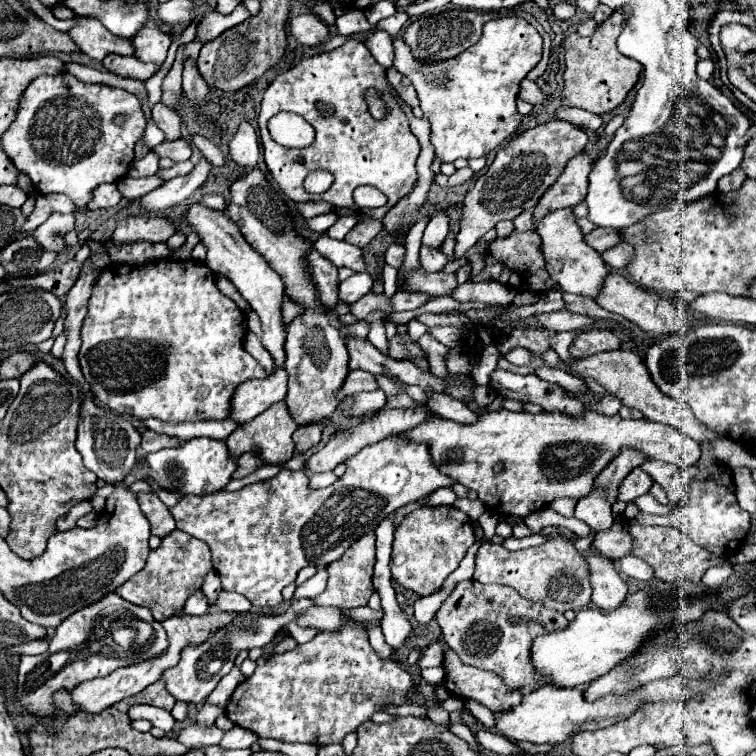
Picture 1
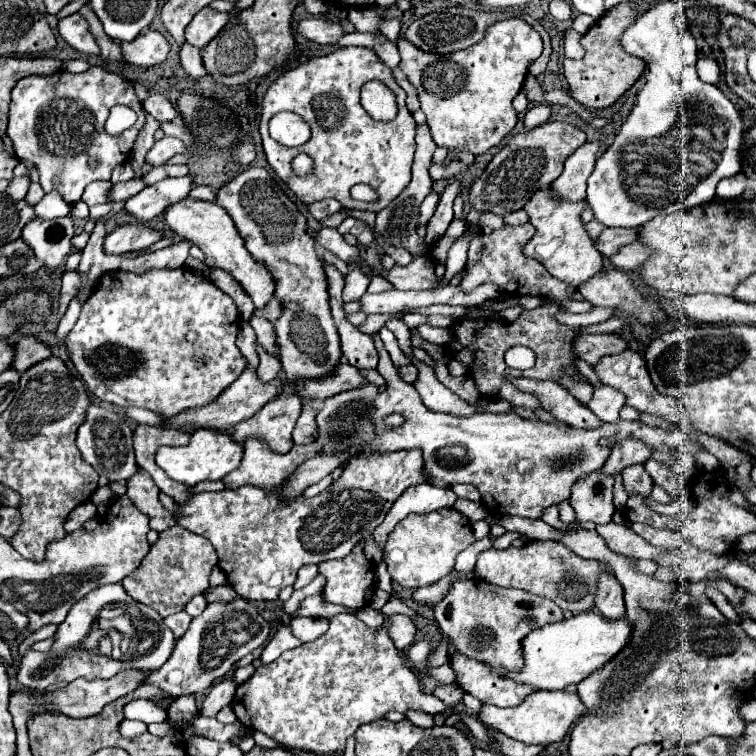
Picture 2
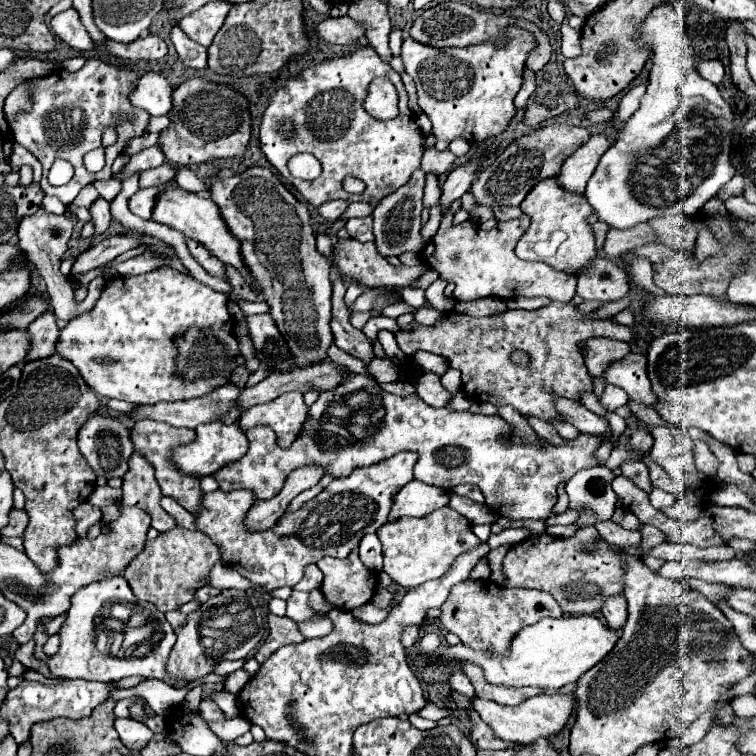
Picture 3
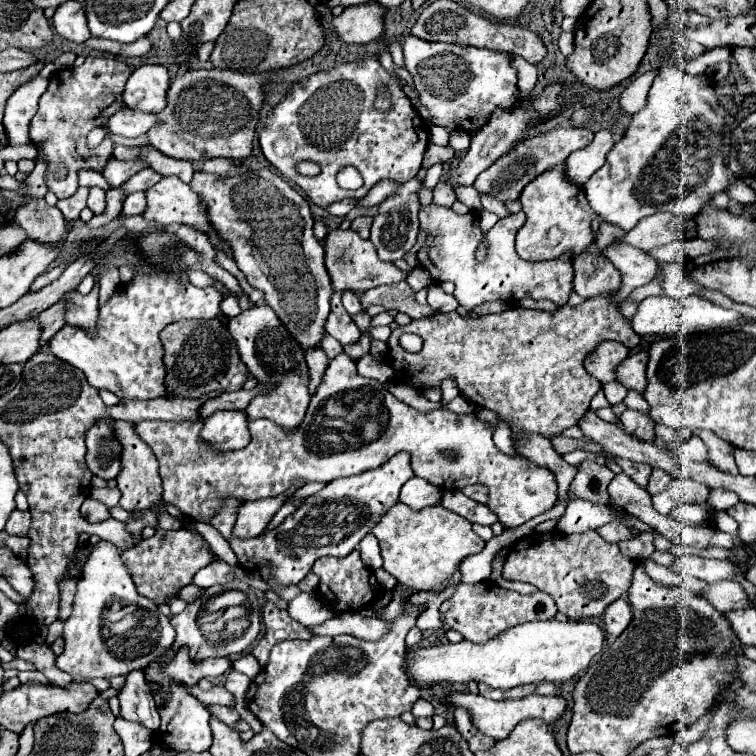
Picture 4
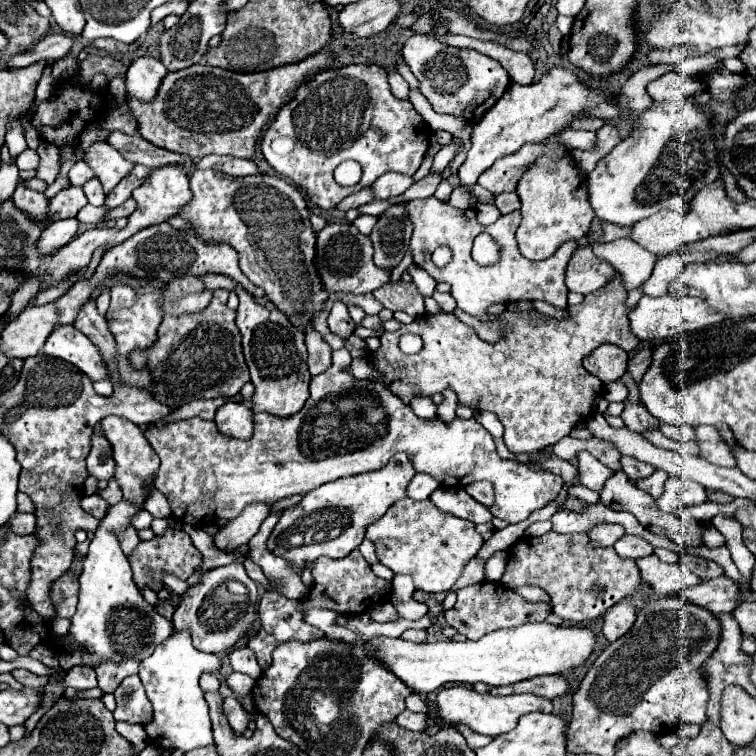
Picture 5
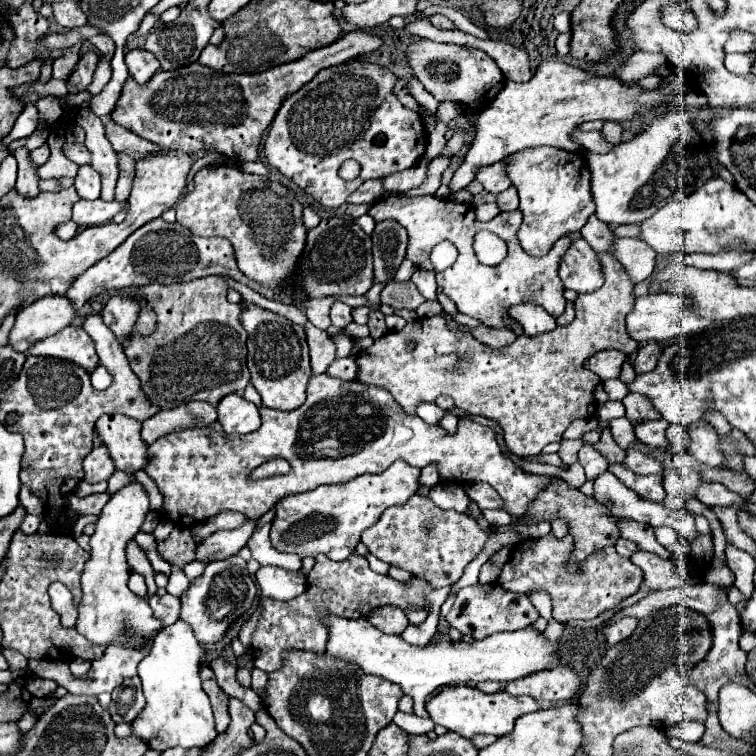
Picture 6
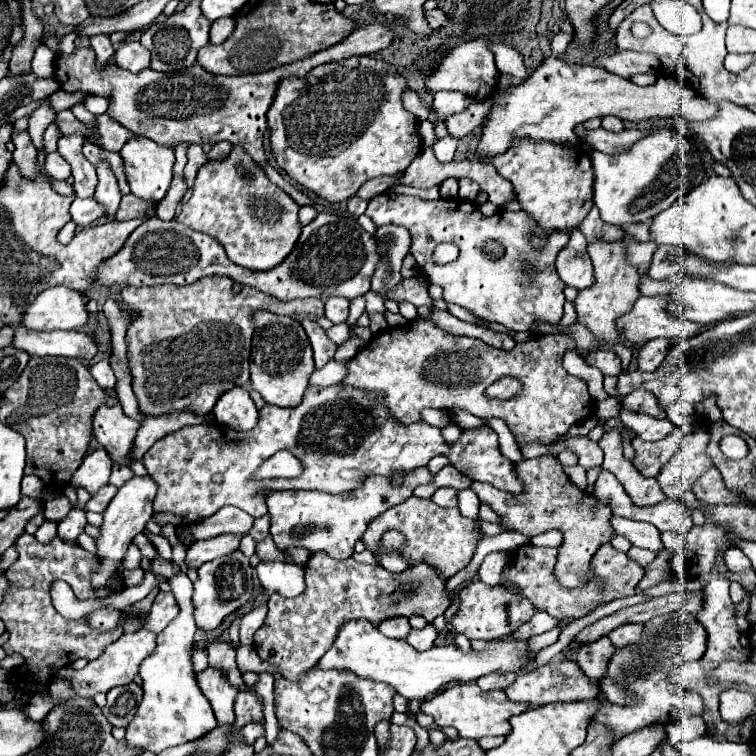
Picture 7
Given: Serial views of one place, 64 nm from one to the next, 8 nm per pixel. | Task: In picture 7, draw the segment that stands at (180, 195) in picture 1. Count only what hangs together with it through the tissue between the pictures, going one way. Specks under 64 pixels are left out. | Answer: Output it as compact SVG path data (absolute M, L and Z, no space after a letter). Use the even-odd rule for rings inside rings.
M76 198L72 202L72 206L70 206L70 214L72 214L72 220L78 226L86 228L92 222L104 218L104 206L100 202L96 202L94 198L84 198L84 200L82 198Z

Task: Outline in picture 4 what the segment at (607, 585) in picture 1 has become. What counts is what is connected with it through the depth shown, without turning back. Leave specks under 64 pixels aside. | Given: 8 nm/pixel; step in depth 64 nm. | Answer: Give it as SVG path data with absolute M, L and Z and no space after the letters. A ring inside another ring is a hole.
M622 596L620 600L614 600L606 610L604 610L604 630L608 638L616 638L620 636L626 626L632 620L632 608L628 604L628 600Z

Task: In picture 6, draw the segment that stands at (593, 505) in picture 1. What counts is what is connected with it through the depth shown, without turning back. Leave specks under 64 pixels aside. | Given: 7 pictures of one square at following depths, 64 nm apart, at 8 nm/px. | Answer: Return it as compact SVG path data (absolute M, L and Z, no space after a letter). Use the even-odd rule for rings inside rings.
M584 444L580 448L578 462L582 464L586 480L596 480L600 474L604 474L608 470L608 462L590 444Z

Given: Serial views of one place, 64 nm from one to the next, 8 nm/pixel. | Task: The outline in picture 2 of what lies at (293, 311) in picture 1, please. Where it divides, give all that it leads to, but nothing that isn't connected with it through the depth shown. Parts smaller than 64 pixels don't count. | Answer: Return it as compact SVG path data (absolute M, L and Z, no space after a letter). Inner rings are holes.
M273 298L264 308L255 308L253 316L264 317L272 322L275 322L280 318L281 314L281 302Z

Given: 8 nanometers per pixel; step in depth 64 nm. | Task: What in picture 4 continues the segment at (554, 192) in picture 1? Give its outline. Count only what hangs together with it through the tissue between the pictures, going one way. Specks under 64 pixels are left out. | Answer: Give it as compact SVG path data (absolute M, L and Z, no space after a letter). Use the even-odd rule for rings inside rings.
M598 130L594 134L594 140L582 148L572 152L564 162L564 174L568 182L576 186L584 186L586 180L604 164L606 154L612 150L614 138L608 130Z

